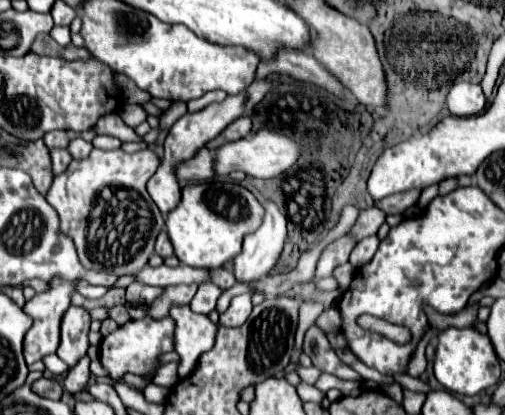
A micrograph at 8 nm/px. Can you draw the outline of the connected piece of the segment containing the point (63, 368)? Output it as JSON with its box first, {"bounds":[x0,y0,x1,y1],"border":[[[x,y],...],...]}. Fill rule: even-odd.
{"bounds":[46,355,68,375],"border":[[[50,355],[50,363],[46,363],[46,369],[52,373],[52,375],[62,375],[62,373],[68,373],[68,365],[64,361],[60,361],[56,355]]]}

